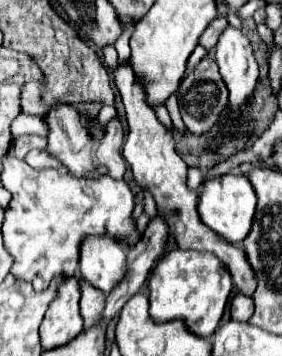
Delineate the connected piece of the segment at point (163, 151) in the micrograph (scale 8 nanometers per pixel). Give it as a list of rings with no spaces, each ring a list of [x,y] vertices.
[[[119,63],[113,71],[113,77],[115,77],[115,85],[123,97],[127,123],[129,123],[129,135],[123,145],[123,157],[131,165],[135,181],[141,187],[149,187],[149,191],[153,193],[153,197],[157,201],[157,209],[165,215],[167,225],[181,249],[215,253],[221,259],[221,263],[229,269],[235,289],[245,295],[253,295],[253,287],[257,287],[257,279],[253,279],[253,269],[249,267],[249,261],[245,259],[243,249],[233,247],[231,243],[225,243],[225,239],[221,239],[221,235],[217,235],[215,231],[209,231],[209,227],[205,227],[205,223],[201,223],[201,219],[197,215],[199,195],[197,195],[197,191],[191,191],[187,187],[187,165],[175,151],[173,133],[157,119],[155,109],[147,103],[147,95],[145,95],[145,87],[141,85],[141,77],[133,71],[131,63]]]

